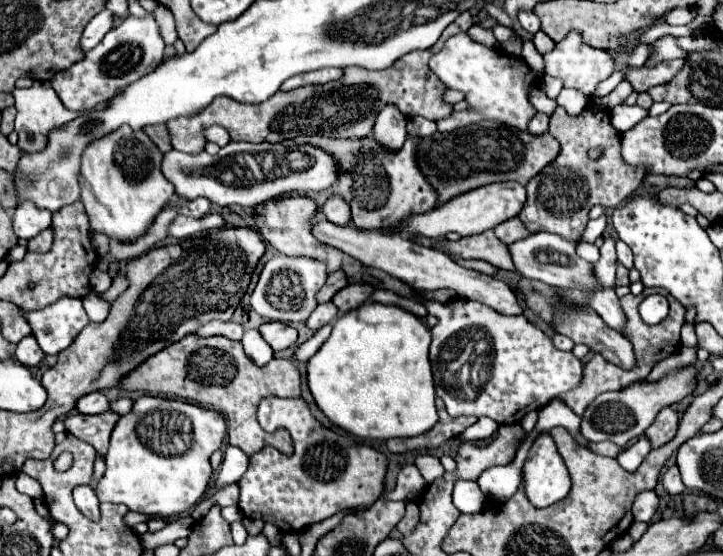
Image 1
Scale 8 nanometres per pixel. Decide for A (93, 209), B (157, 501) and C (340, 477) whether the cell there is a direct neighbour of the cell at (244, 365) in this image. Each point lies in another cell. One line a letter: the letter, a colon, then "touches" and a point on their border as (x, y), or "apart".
A: apart
B: touches (194, 403)
C: touches (264, 398)

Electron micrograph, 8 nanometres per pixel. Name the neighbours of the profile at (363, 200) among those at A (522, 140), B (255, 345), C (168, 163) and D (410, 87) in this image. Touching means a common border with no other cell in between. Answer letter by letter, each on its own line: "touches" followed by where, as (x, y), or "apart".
A: touches (422, 173)
B: apart
C: touches (326, 150)
D: touches (328, 137)

